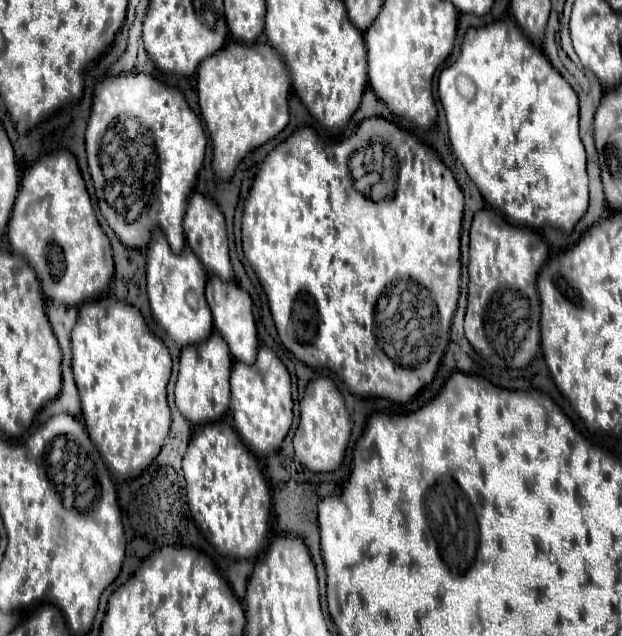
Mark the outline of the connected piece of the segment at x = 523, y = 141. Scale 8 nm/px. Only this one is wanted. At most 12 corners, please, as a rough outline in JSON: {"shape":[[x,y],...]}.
{"shape":[[513,19],[439,75],[451,147],[513,225],[587,211],[579,103]]}

